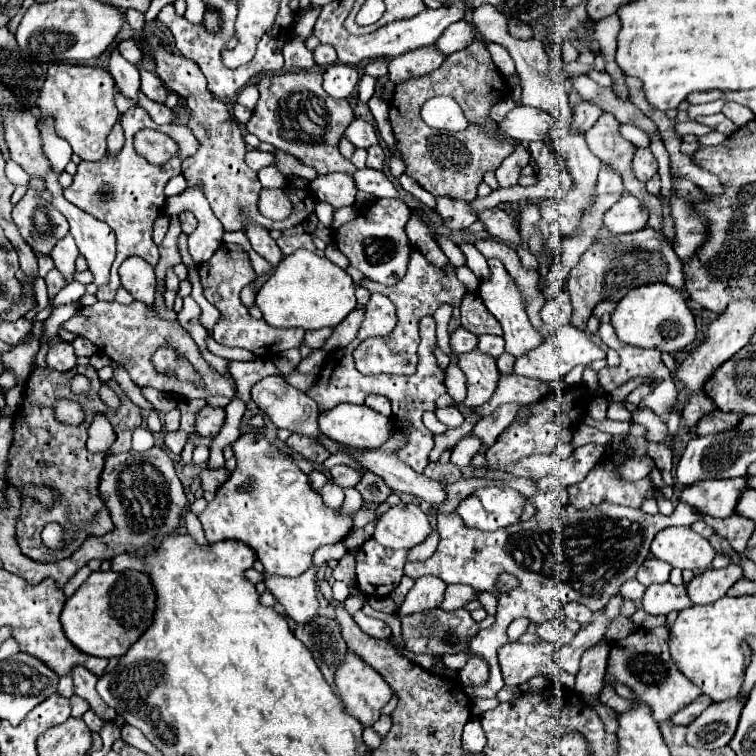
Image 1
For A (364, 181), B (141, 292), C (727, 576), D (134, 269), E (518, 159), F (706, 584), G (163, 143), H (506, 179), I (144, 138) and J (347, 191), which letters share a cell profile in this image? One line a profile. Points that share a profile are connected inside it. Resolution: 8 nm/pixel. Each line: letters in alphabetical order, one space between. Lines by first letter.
A
B D
C F
E H
G I
J

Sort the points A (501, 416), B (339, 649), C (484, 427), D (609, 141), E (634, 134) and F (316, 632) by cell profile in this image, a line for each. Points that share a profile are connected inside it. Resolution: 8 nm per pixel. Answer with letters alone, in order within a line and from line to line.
A C
B F
D
E

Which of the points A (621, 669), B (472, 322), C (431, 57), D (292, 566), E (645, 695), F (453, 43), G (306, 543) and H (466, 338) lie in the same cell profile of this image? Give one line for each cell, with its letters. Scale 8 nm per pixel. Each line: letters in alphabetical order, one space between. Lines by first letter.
A E
B
C
D G
F
H

